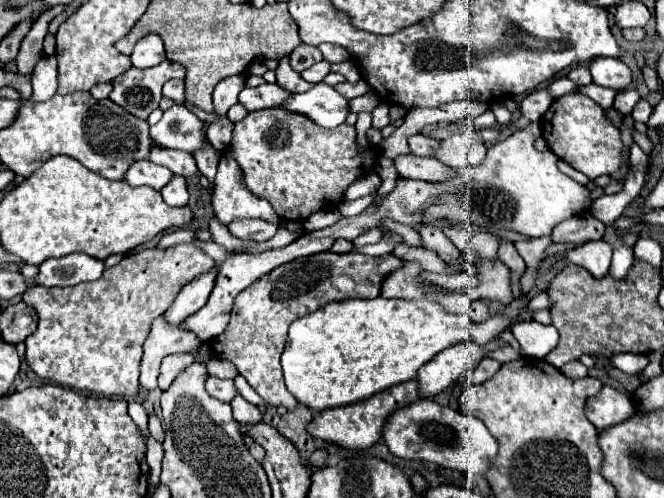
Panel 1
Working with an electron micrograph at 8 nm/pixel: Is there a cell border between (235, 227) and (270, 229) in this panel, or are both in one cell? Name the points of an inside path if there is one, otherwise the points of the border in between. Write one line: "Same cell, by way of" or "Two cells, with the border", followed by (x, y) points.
Same cell, by way of (267, 228)

